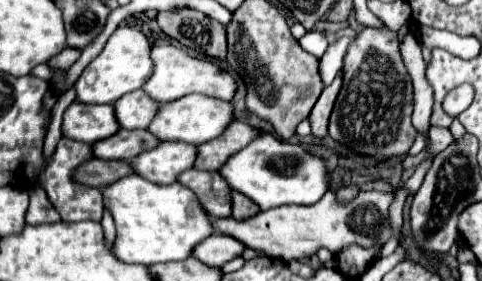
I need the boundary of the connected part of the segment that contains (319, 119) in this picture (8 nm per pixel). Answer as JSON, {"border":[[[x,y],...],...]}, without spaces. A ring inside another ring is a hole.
{"border":[[[339,72],[339,76],[333,80],[333,84],[329,84],[329,86],[323,90],[321,98],[317,100],[317,104],[315,104],[315,108],[313,108],[311,116],[309,116],[311,134],[313,134],[315,138],[325,138],[325,136],[327,136],[327,122],[329,122],[329,114],[331,114],[331,110],[333,110],[335,98],[337,98],[337,94],[339,94],[339,90],[341,90],[341,76],[343,76],[343,74]]]}

